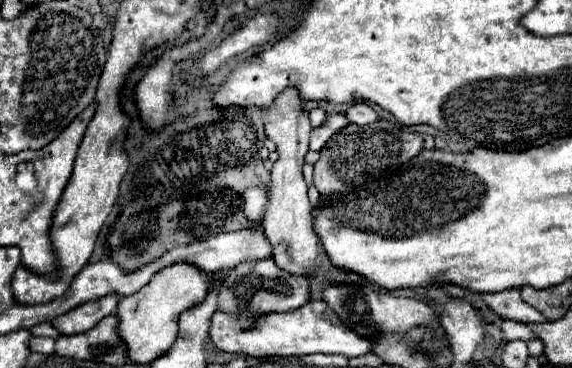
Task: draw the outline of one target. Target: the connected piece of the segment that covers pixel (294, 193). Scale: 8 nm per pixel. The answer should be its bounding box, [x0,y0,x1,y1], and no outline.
[261,87,317,275]

